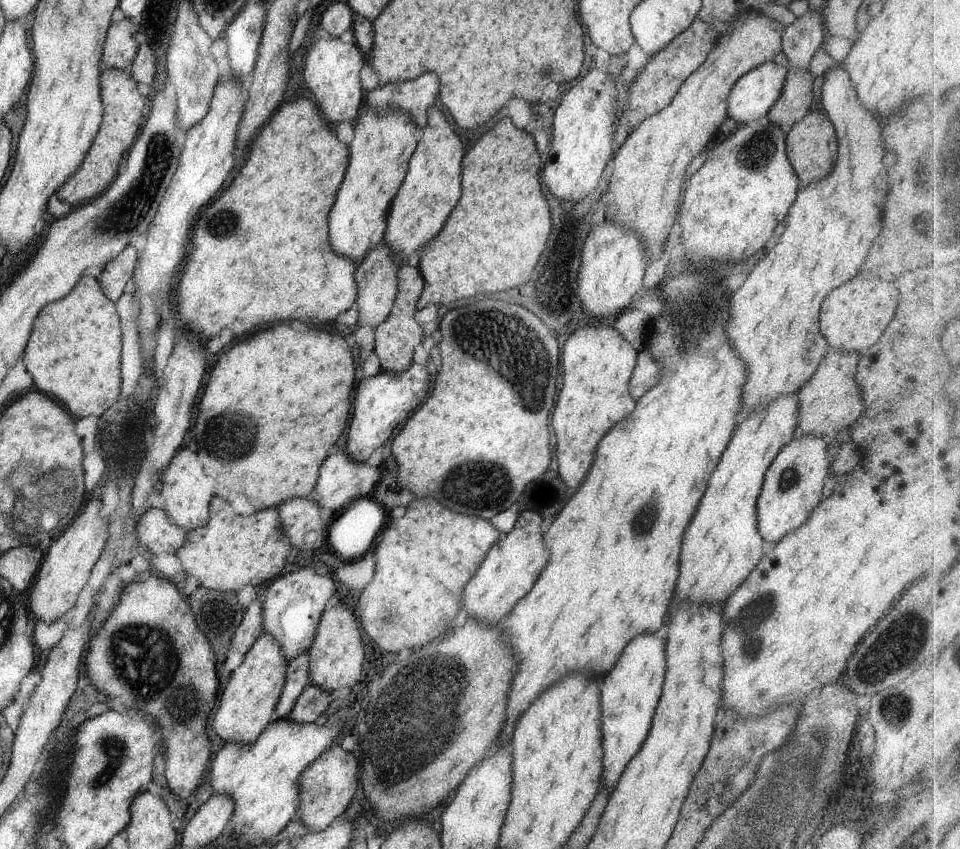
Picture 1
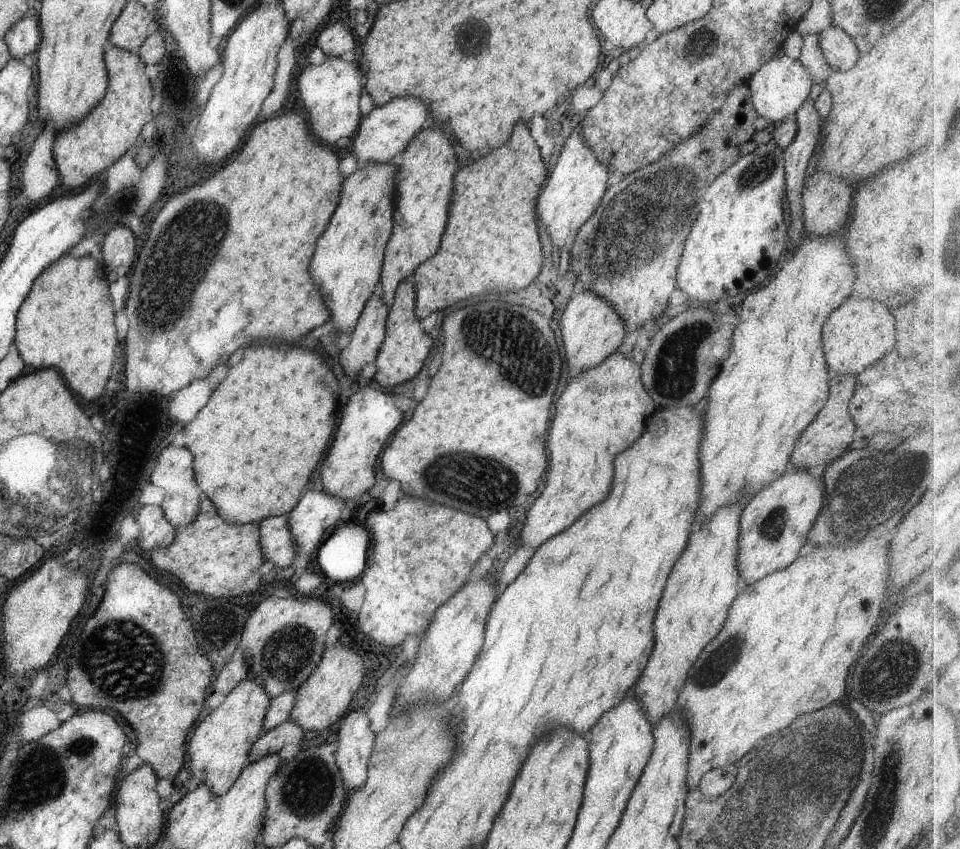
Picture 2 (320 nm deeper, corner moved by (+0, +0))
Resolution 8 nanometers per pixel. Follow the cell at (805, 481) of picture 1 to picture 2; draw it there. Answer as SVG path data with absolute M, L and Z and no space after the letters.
M790 466L786 472L782 472L782 476L778 476L778 480L774 480L772 484L766 484L764 488L760 488L758 494L752 496L740 516L738 574L743 581L742 585L762 580L772 572L782 571L798 558L798 554L808 541L807 536L814 526L814 521L817 520L824 506L824 490L822 478L812 476L808 470Z

